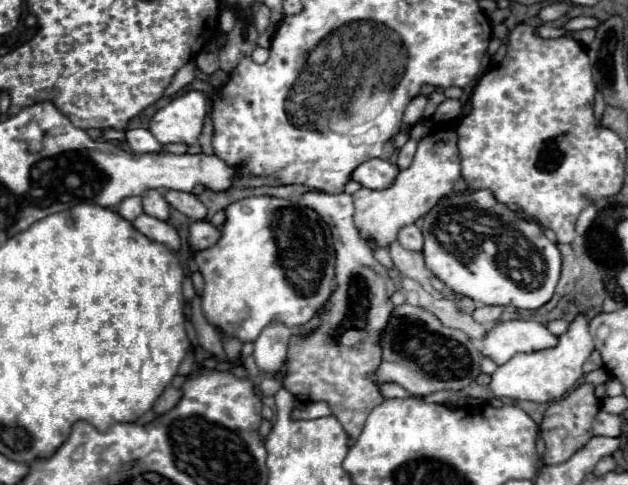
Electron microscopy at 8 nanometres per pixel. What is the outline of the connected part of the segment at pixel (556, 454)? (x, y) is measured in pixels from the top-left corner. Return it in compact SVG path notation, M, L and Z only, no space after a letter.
M581 383L561 401L551 403L543 413L543 421L539 425L541 439L545 441L545 451L541 455L541 461L545 465L557 465L567 461L573 453L577 453L591 439L591 423L599 413L599 409L601 409L601 399L597 399L595 385L591 383Z

